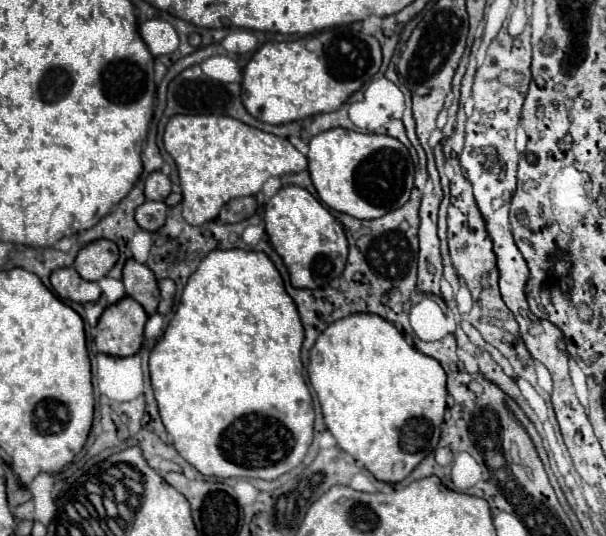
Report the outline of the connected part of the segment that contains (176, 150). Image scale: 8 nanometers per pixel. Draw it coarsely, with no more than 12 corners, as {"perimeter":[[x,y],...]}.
{"perimeter":[[230,116],[164,130],[192,226],[308,166],[286,138]]}

